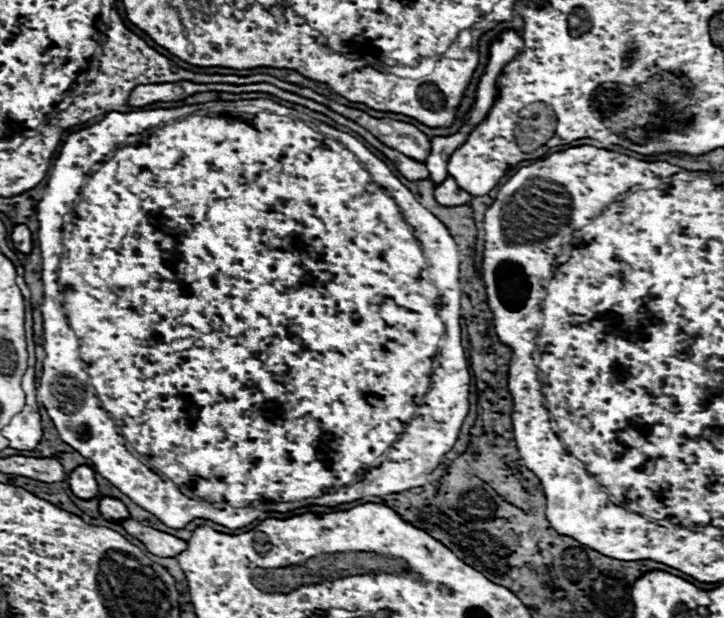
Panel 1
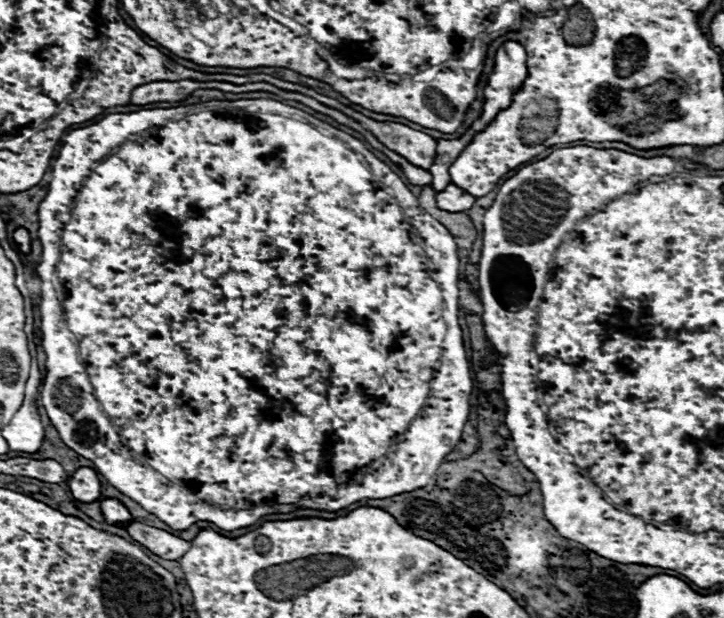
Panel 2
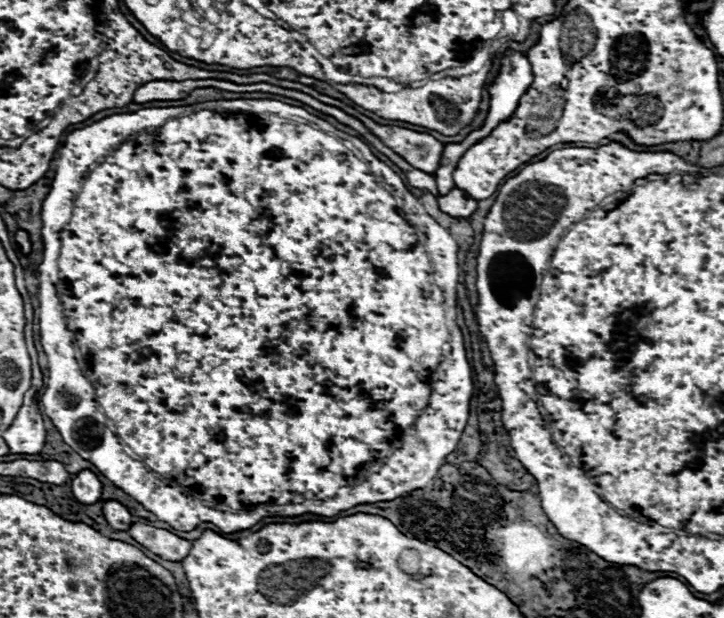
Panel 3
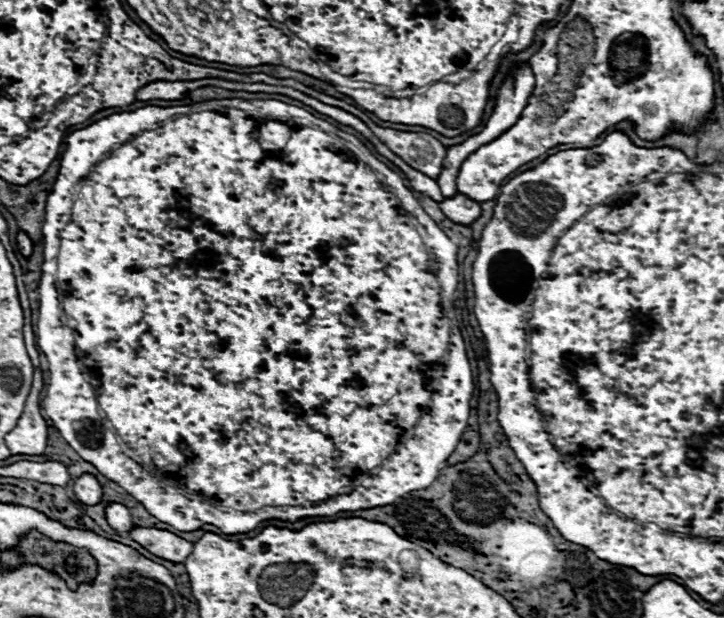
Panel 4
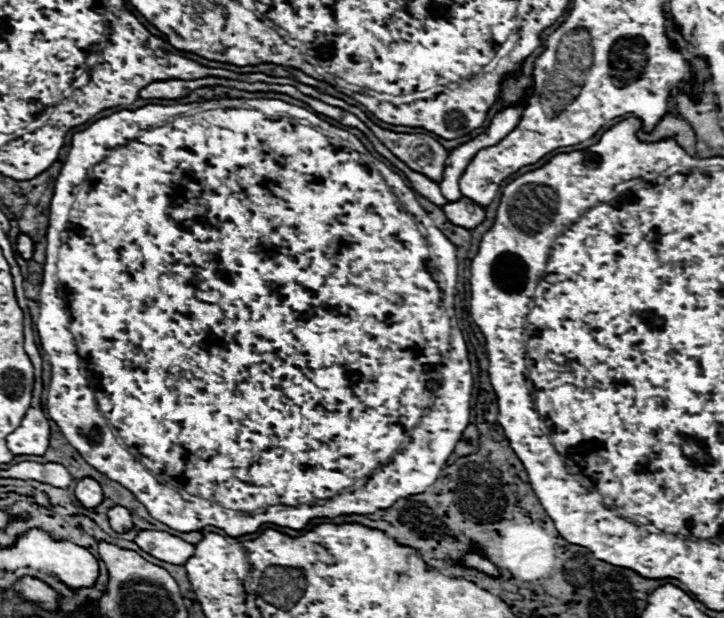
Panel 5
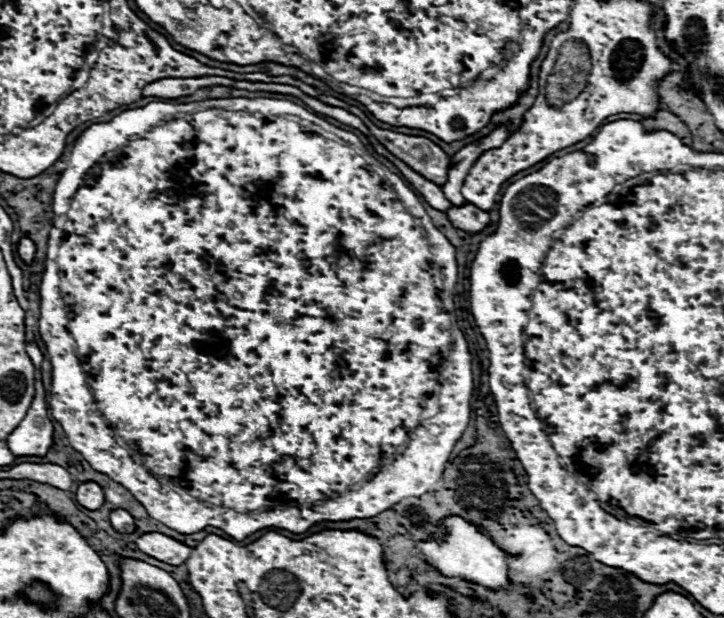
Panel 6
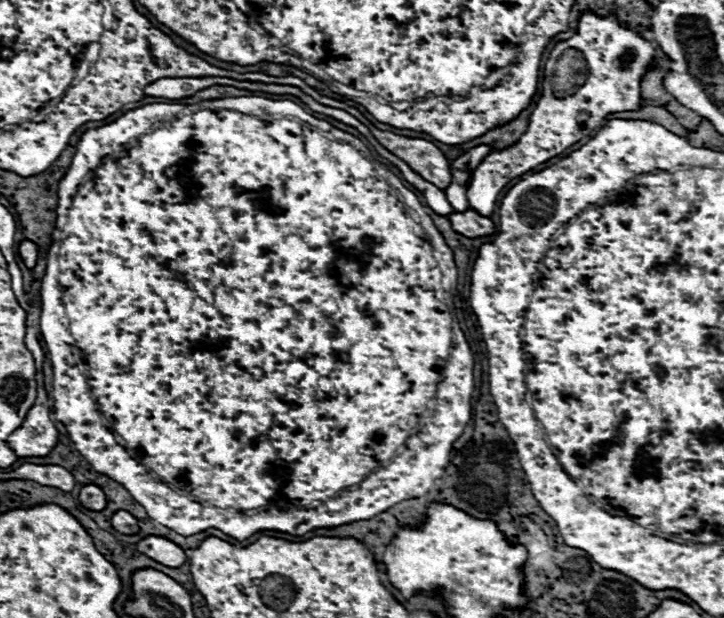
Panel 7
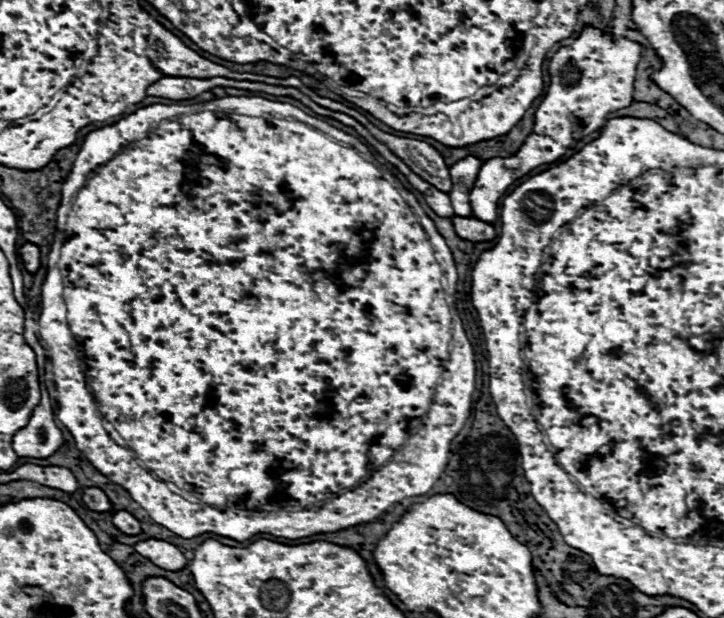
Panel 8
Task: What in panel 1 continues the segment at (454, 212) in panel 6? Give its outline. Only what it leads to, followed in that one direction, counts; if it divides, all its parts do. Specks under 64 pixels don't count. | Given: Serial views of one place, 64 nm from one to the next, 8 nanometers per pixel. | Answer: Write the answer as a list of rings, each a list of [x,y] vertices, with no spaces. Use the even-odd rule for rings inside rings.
[[[448,176],[440,186],[434,186],[434,196],[440,206],[464,206],[470,204],[472,196],[462,190],[452,176]]]

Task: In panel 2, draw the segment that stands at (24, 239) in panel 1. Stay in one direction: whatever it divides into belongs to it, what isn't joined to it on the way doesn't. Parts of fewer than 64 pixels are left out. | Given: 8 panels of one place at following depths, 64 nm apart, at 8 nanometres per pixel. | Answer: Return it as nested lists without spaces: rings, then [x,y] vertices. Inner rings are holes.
[[[26,228],[14,230],[14,242],[16,242],[16,246],[20,248],[20,252],[24,252],[24,254],[30,252],[30,234],[28,234]]]

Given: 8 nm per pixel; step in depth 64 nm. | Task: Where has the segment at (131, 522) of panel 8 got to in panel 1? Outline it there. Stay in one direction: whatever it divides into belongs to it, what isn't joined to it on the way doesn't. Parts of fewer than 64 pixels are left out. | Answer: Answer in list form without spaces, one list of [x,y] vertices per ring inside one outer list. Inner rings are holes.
[[[106,496],[100,500],[100,514],[102,514],[102,518],[112,520],[112,522],[120,522],[120,520],[128,520],[130,518],[126,506],[120,500],[106,498]]]

